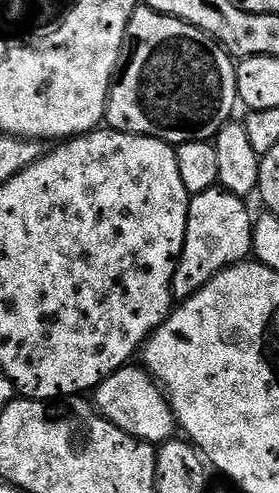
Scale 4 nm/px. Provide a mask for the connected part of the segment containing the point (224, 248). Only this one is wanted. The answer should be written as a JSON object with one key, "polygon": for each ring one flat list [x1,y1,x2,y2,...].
{"polygon":[[223,187,207,189,189,200,186,239,172,280,172,296,177,302,193,297,224,269,249,260,254,217,244,205,247,205,245,198,235,197]]}

